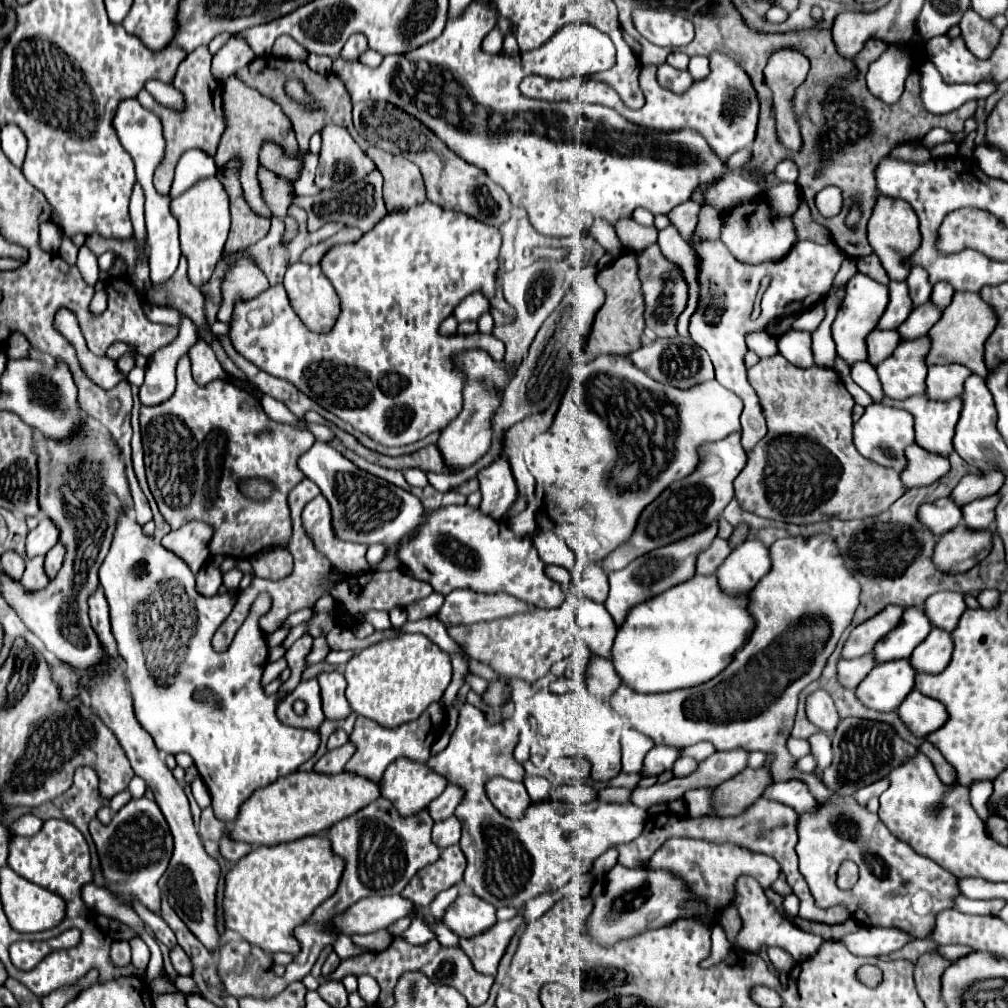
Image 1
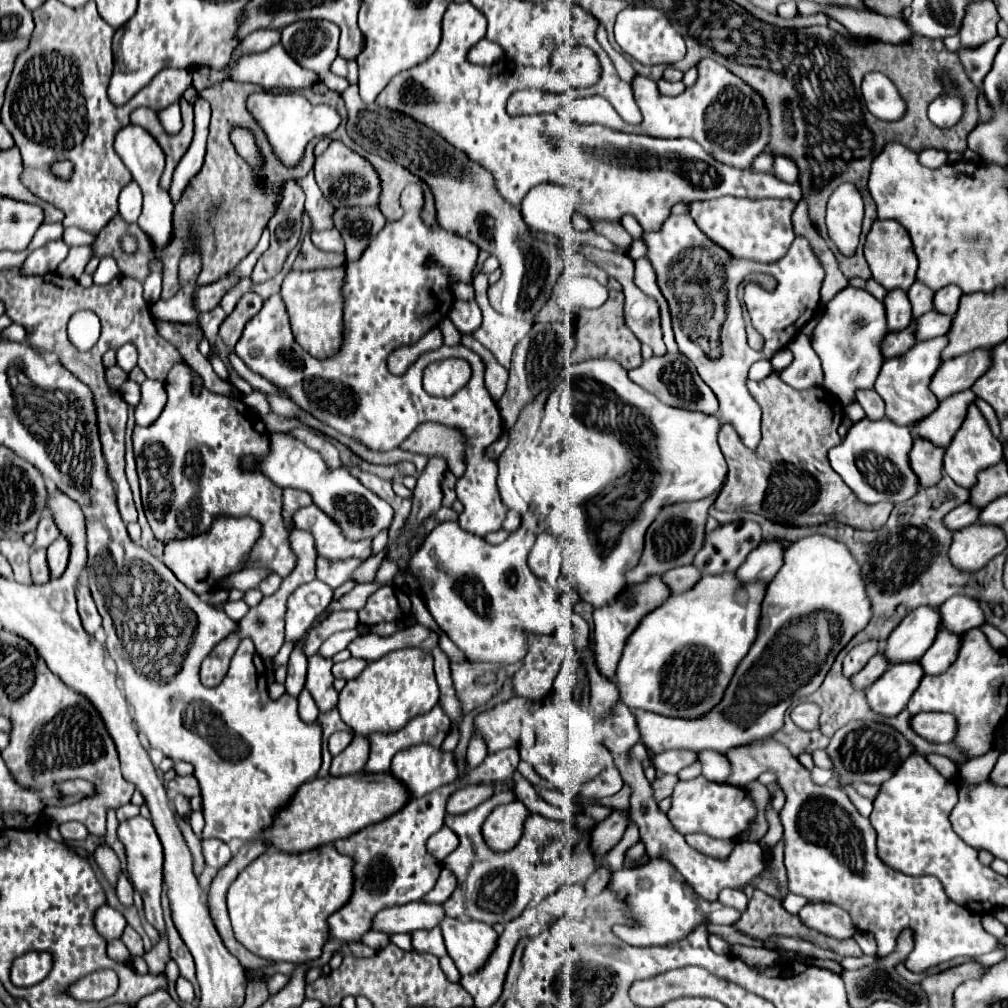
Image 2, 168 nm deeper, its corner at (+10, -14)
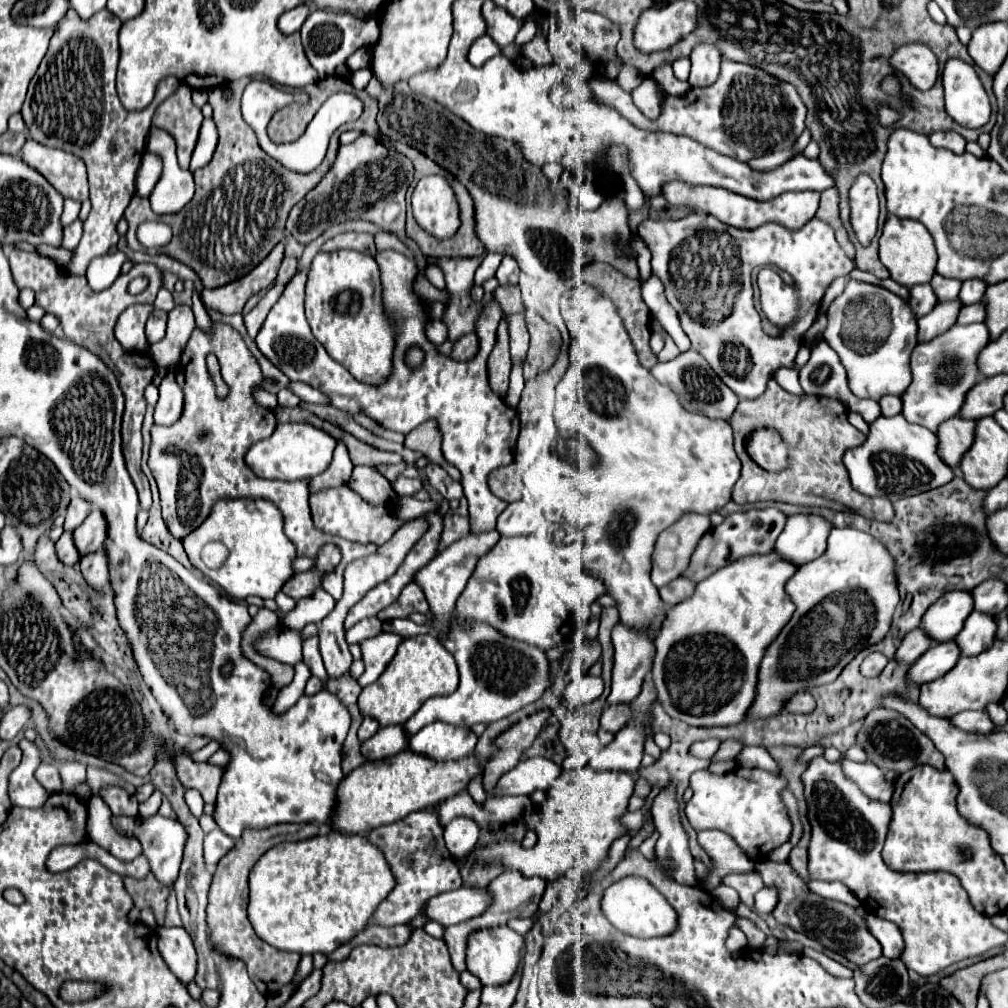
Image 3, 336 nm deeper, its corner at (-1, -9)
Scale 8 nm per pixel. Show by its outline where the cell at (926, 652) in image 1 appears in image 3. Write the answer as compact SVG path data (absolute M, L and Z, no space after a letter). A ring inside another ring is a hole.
M972 611L964 623L960 635L956 635L956 645L960 647L960 657L980 655L988 647L992 647L992 639L996 635L996 623L990 615Z

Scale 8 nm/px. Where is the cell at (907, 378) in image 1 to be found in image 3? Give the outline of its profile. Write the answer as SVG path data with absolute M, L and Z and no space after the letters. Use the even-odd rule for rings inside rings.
M984 323L972 325L954 325L946 333L934 337L928 343L918 343L910 357L910 371L912 383L902 395L902 415L908 423L916 423L936 431L938 425L950 417L954 417L962 403L968 389L980 381L980 373L976 369L976 357L980 349L988 343L988 329Z

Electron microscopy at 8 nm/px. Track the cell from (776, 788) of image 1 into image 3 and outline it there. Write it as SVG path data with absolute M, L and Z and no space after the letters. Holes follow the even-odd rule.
M744 747L740 755L736 755L738 767L758 767L758 769L768 769L768 771L778 771L778 763L770 757L770 753L764 747Z

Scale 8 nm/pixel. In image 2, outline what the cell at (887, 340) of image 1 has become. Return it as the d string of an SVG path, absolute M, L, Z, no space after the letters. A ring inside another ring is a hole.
M911 322L907 328L887 334L887 338L883 340L883 356L885 358L895 358L895 356L905 354L909 348L913 348L917 344L915 332L917 332L915 324Z

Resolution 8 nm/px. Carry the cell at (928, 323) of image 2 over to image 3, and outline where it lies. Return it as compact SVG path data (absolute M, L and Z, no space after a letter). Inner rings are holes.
M974 303L966 305L960 309L956 323L958 325L970 325L970 323L980 323L984 321L984 303Z

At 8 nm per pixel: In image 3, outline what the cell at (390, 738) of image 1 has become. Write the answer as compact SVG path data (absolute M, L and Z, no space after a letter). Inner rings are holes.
M452 623L448 639L444 641L444 647L456 659L456 665L460 671L460 685L452 695L428 699L418 709L418 713L402 725L408 739L422 727L436 721L442 721L454 727L472 727L474 723L488 725L536 701L544 693L544 689L550 685L548 659L544 651L528 643L508 639L484 623L472 623L468 631Z

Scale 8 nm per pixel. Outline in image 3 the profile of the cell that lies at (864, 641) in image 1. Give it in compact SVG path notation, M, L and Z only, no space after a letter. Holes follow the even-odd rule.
M872 651L872 653L866 655L866 659L862 661L860 673L862 673L864 677L876 677L876 675L880 675L880 671L884 669L886 663L888 663L888 659L886 659L882 653Z

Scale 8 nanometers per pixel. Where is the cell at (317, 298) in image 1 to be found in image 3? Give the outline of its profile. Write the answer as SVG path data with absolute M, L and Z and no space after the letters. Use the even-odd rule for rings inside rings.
M358 251L318 253L306 281L306 319L314 337L332 359L344 365L358 381L384 383L392 369L392 327L380 299L380 271L374 257Z

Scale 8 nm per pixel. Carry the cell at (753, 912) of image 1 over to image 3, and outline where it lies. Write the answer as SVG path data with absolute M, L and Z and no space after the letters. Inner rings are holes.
M718 885L718 887L712 891L712 895L718 899L718 903L720 903L722 907L728 907L728 911L734 911L734 909L738 907L738 903L740 903L738 891L732 889L732 887L728 887L728 885Z

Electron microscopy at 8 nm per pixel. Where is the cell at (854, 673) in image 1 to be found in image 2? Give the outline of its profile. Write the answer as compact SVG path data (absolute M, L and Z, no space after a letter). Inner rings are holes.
M877 652L877 654L867 662L867 666L865 666L857 676L853 676L851 680L853 680L853 684L857 684L857 688L863 690L863 688L871 686L887 668L889 668L889 660L885 658L883 652Z

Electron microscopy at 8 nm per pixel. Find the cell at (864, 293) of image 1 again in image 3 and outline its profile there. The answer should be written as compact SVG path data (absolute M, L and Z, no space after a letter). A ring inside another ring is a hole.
M848 281L844 293L834 299L834 303L828 309L828 325L822 333L824 341L838 353L842 365L848 373L848 385L850 391L858 399L874 399L878 401L882 395L902 395L904 389L910 385L910 353L916 345L916 317L912 315L908 303L894 293L886 291L884 287L860 283L860 281Z

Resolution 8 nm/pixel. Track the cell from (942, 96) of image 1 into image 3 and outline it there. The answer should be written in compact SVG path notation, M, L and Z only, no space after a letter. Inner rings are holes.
M948 59L942 72L946 113L958 125L977 129L991 115L989 97L972 65L962 59Z

